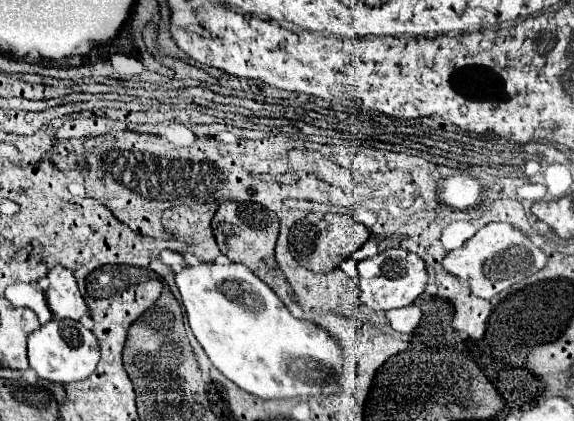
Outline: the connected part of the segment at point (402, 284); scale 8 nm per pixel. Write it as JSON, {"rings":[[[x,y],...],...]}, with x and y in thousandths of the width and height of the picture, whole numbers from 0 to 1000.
{"rings":[[[671,591],[622,625],[629,720],[650,739],[674,739],[716,724],[744,682],[744,639],[730,606],[706,591]]]}

